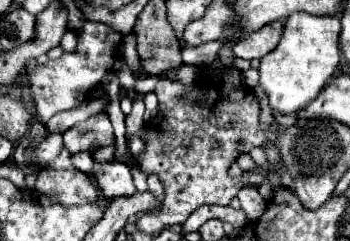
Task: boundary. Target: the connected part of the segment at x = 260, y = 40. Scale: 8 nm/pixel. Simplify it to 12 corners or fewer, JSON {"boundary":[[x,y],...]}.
{"boundary":[[284,23],[240,39],[232,47],[236,57],[262,59],[282,37]]}

